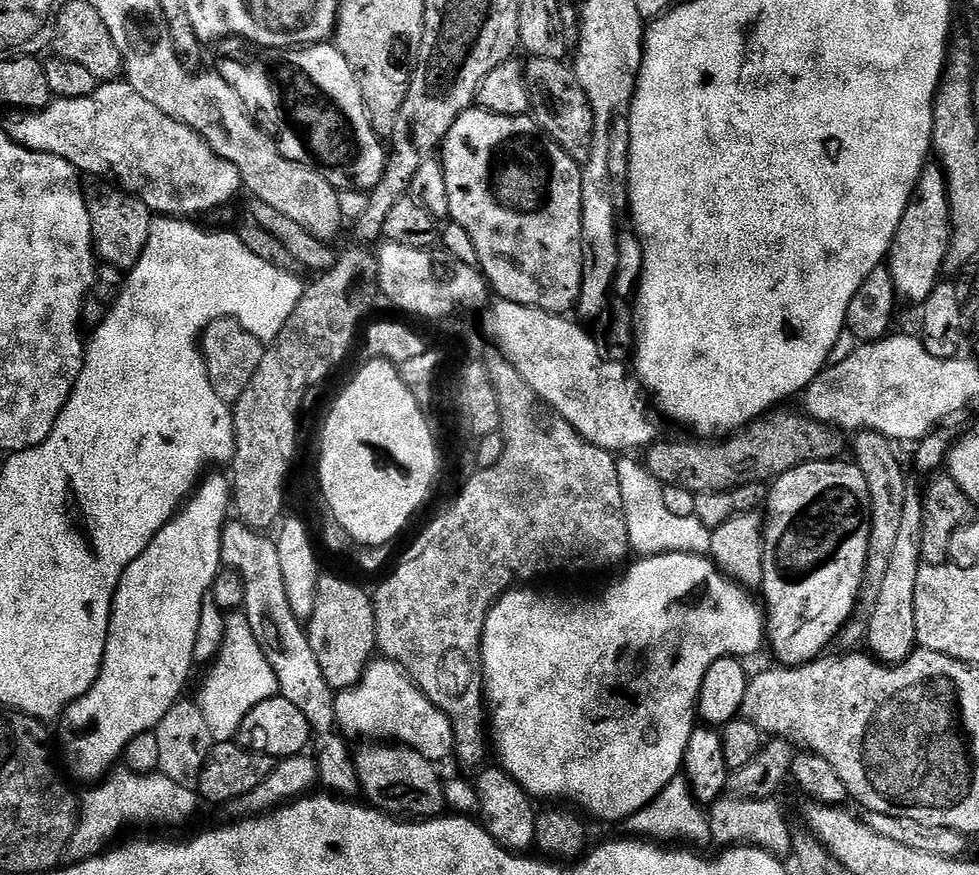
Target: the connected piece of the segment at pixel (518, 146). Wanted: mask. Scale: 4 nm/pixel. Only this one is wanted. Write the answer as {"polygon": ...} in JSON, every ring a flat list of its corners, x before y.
{"polygon":[[473,106,463,112,450,126,442,145,442,163,446,174,446,192,450,198,450,210,448,216,451,223,462,226,474,238,474,250,478,250,478,265,488,281,491,291,501,300,509,300,515,304,521,304,527,308,537,308,557,314,568,314,579,305,580,291,582,290,582,278,586,263,586,245,582,234,582,168,581,165,570,158,566,150,557,144,551,136,540,129,539,123,531,115,527,116,503,116,487,112,485,108]]}

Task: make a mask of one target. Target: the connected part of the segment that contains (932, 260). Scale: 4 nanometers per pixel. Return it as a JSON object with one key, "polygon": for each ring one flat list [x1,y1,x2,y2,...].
{"polygon":[[939,163,924,165,920,180,911,202,906,206,906,214,896,231,892,249,888,251,886,266,894,278,896,295,901,301,909,300,916,306,923,305,930,294,941,283,940,272,945,271,944,263,952,241,952,210,948,197,948,180]]}

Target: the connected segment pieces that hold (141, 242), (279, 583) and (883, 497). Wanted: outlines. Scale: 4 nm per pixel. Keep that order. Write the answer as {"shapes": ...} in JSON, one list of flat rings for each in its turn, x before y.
{"shapes":[[[108,182,97,184,100,184,97,188,89,187,86,192,88,213,92,223,92,247,104,264,121,270,130,270,146,250,154,213,137,196,125,192,123,188]],[[229,519,222,530,220,563,227,571,240,575,246,586,242,612,248,617,250,630,254,630,254,638,258,638,258,646,262,646,270,666,274,666,280,687,279,695,284,696,286,702,294,702,294,706,306,714,306,722,312,728,314,748,316,744,314,759,319,783,325,784,328,787,325,789,337,797,355,797,360,792,360,779,353,749,348,749,349,741,336,727,336,692,330,682,326,682,322,669,318,667,314,650,310,650,305,625,290,608,275,539,263,531,251,528,245,520]],[[877,432,855,433,856,441,851,441,850,452,853,452,854,463,866,478,866,490,870,490,870,550,866,552,866,566,864,567,864,587,862,600,865,605,871,606,878,598,878,590,882,590,886,570,894,551,898,533,902,527,902,513,906,506,906,494,910,484,904,477,904,468,896,457,893,441,887,440]]]}

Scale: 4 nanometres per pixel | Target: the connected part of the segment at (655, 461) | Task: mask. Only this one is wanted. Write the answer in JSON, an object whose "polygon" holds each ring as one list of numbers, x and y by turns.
{"polygon":[[784,410,753,420,747,428,727,438,688,438,692,440,653,443,642,463,660,484,685,488,695,494,734,490,747,484,768,484,811,460,834,460,845,455,845,433,841,429,799,411,780,411]]}

